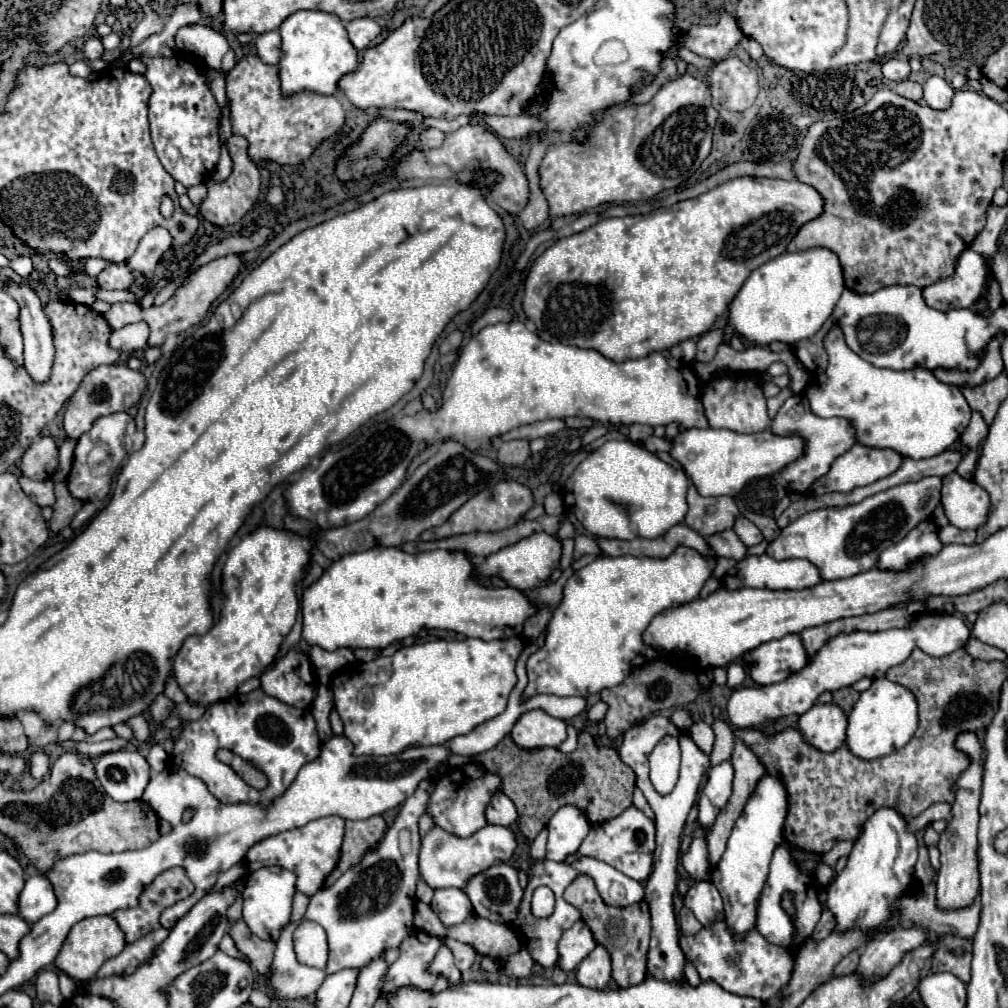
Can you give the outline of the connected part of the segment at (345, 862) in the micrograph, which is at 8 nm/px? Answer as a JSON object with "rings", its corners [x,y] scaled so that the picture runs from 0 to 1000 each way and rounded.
{"rings":[[[367,810],[365,813],[343,815],[343,829],[341,829],[341,837],[339,837],[337,855],[321,877],[323,879],[329,877],[339,865],[343,865],[349,857],[353,857],[359,851],[361,843],[371,839],[379,831],[381,823],[383,823],[383,815],[379,810]]]}

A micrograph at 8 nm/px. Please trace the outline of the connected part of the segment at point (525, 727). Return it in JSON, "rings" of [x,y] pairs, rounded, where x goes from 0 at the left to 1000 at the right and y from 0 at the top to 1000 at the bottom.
{"rings":[[[528,704],[516,710],[506,730],[514,742],[554,742],[562,734],[562,716],[538,704]]]}

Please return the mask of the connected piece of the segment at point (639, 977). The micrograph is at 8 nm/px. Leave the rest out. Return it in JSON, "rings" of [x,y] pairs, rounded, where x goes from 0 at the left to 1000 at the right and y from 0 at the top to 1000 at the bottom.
{"rings":[[[576,867],[562,881],[560,891],[569,897],[575,905],[581,917],[585,919],[589,933],[593,937],[599,937],[603,944],[607,946],[607,970],[613,978],[627,978],[639,972],[641,960],[643,960],[643,935],[645,935],[645,901],[641,893],[635,893],[631,897],[619,899],[619,901],[607,901],[597,895],[595,887],[591,885],[588,873],[581,867]]]}

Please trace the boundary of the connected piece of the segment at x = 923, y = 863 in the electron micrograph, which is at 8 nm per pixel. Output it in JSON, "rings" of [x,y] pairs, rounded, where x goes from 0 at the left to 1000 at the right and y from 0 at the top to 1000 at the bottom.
{"rings":[[[913,837],[913,851],[911,851],[911,857],[909,857],[909,871],[911,871],[915,877],[925,877],[927,871],[929,871],[929,863],[927,863],[925,857],[923,857],[919,837]]]}

